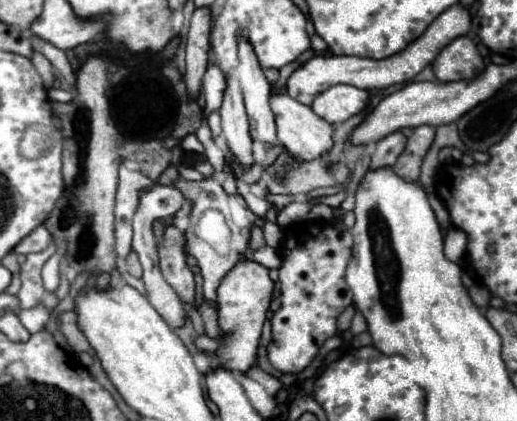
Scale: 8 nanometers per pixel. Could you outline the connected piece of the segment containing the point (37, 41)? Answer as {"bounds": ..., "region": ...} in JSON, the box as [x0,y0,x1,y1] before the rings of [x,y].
{"bounds":[31,36,75,84],"region":[[[31,36],[31,44],[33,44],[33,50],[41,52],[41,54],[65,76],[65,80],[67,80],[69,84],[75,84],[75,72],[73,72],[73,68],[69,66],[67,56],[65,56],[63,50],[57,50],[53,44],[41,42],[41,38],[33,38],[33,36]]]}

